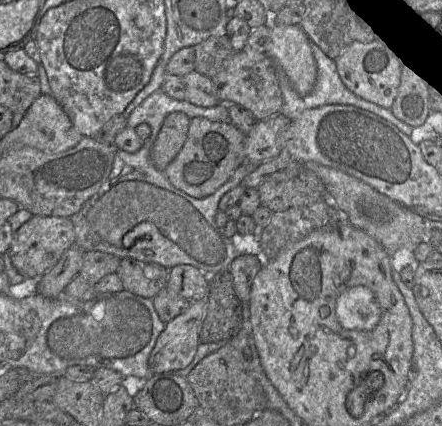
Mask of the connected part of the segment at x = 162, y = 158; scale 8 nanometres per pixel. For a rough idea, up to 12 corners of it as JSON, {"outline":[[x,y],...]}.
{"outline":[[169,113],[150,149],[164,171],[181,150],[190,118]]}

